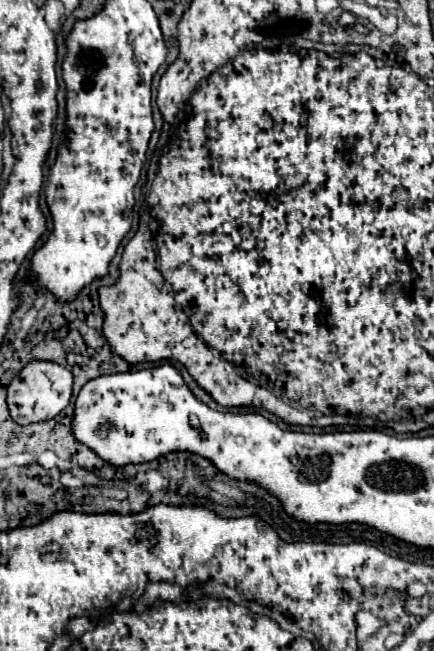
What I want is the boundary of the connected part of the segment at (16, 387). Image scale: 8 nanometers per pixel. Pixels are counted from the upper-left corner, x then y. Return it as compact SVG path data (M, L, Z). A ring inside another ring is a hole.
M40 360L28 362L22 368L22 372L10 382L7 389L6 402L12 420L26 426L26 424L50 420L58 416L70 404L72 384L74 384L74 378L68 368L54 362L40 362Z

